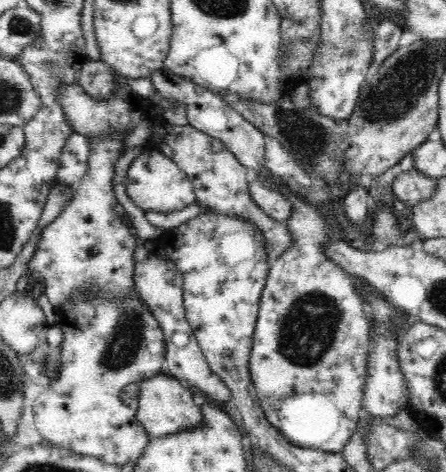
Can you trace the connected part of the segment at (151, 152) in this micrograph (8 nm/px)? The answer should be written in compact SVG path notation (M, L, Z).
M143 148L136 159L131 161L124 183L130 199L144 211L172 213L195 203L197 198L195 187L182 168L156 149Z

